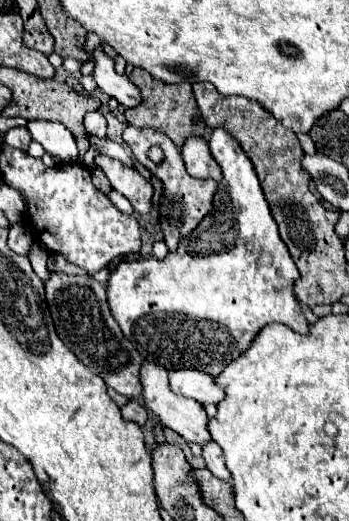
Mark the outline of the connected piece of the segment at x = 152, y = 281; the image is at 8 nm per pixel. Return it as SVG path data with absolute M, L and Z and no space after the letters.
M223 128L211 130L207 142L211 156L223 172L223 180L217 186L213 200L213 212L193 234L183 238L177 252L169 254L165 260L143 258L121 262L109 276L107 302L121 332L145 362L153 362L165 370L195 368L217 376L229 362L249 348L255 332L265 324L285 324L299 334L305 334L309 324L293 294L293 282L299 276L297 266L279 236L251 160L245 156L241 144Z

